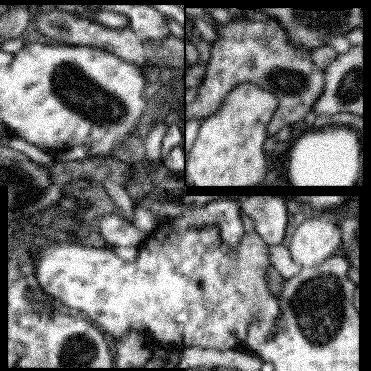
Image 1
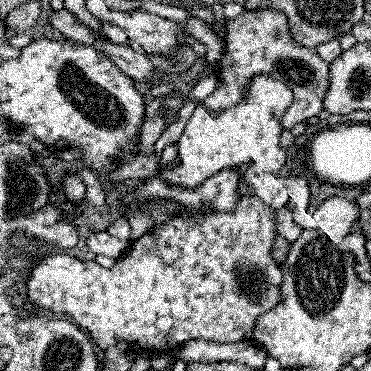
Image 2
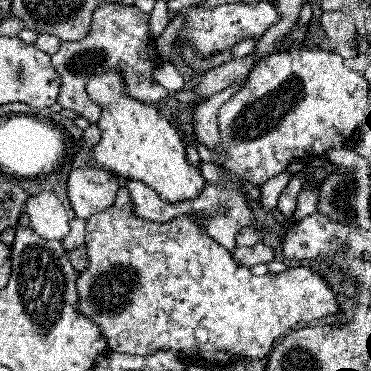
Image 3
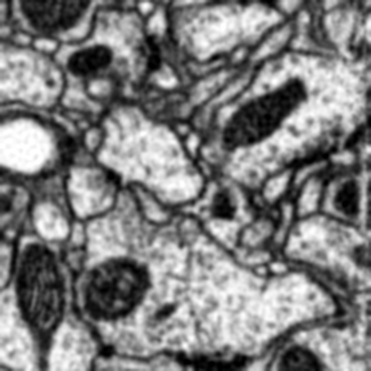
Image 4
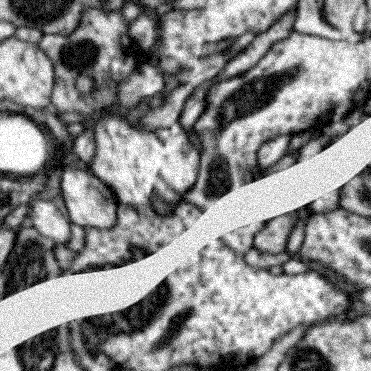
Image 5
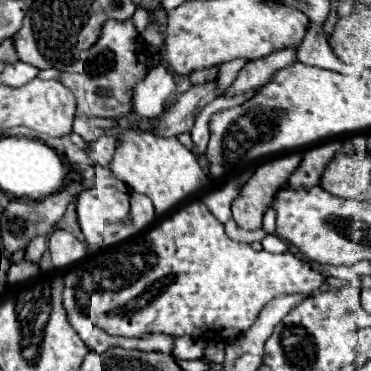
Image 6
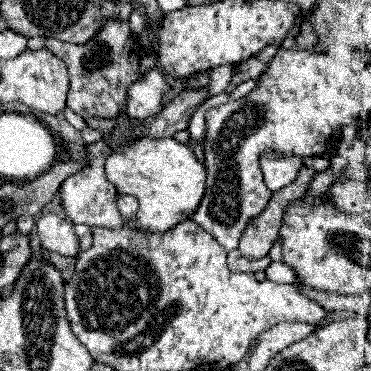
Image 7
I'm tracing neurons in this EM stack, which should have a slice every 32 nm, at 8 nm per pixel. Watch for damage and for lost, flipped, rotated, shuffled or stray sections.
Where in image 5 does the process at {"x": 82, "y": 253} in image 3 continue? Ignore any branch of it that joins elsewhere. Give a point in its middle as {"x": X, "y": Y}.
{"x": 65, "y": 256}

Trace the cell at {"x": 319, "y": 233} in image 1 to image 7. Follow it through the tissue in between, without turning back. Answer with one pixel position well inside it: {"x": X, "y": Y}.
{"x": 56, "y": 234}

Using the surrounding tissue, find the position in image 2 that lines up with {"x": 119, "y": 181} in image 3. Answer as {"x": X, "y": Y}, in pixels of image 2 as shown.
{"x": 243, "y": 172}

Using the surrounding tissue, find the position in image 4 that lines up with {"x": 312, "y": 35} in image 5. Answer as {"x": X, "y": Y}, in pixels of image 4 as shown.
{"x": 308, "y": 55}

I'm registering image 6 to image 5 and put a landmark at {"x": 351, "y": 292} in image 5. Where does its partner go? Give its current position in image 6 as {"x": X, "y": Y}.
{"x": 327, "y": 267}

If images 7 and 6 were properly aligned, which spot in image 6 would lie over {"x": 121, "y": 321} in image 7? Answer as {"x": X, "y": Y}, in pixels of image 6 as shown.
{"x": 115, "y": 286}

